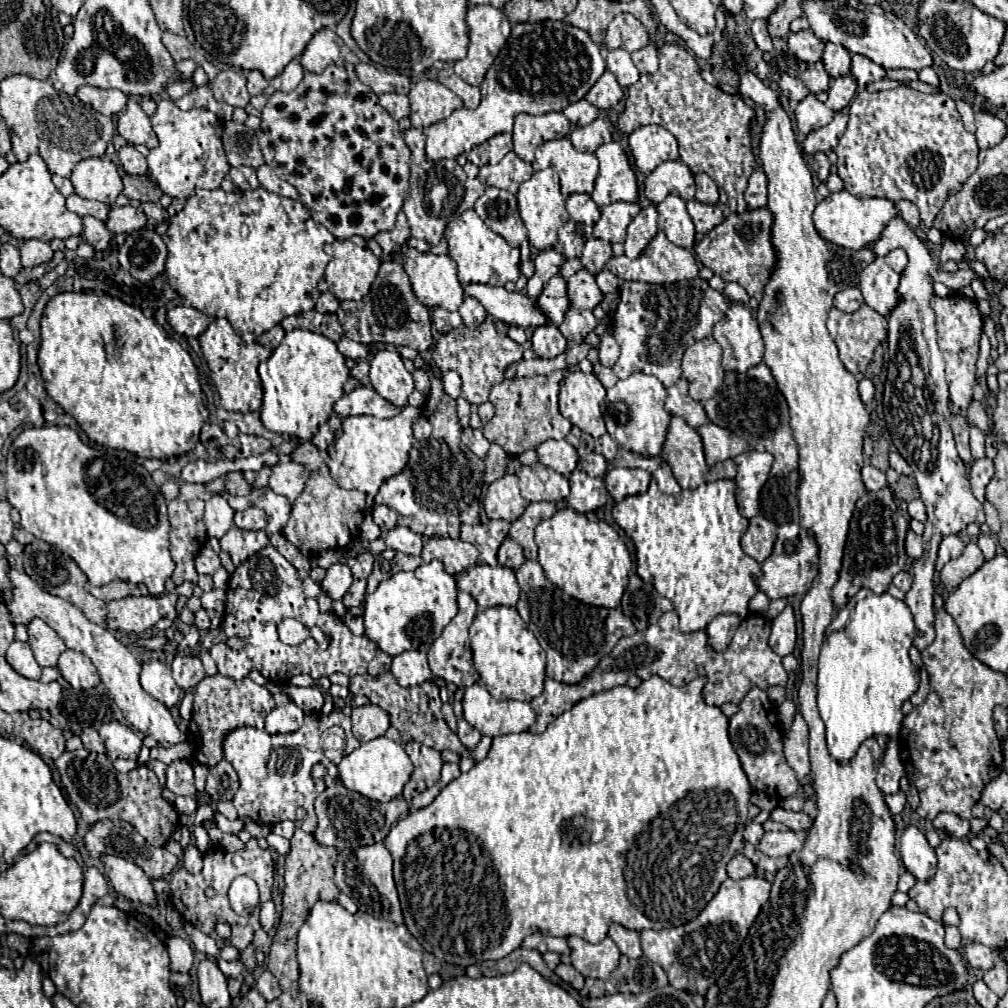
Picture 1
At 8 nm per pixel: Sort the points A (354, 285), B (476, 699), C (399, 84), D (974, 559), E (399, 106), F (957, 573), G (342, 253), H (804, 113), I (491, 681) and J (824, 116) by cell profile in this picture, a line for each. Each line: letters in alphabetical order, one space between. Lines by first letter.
A G
B
C
D F
E
H J
I

